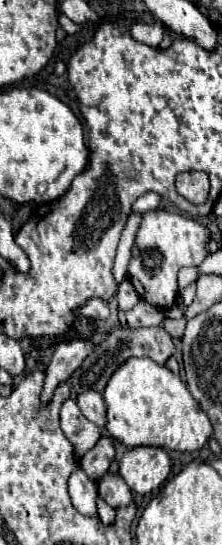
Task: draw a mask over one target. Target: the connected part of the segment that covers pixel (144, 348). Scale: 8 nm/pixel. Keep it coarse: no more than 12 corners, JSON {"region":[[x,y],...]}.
{"region":[[163,327],[109,331],[71,375],[77,393],[103,391],[129,357],[159,365],[175,345]]}

